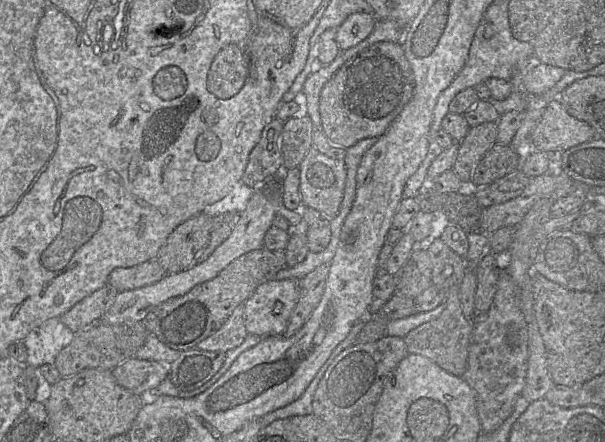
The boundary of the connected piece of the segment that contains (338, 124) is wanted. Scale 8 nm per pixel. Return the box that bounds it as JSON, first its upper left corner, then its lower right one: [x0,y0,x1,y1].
[322,43,414,148]

